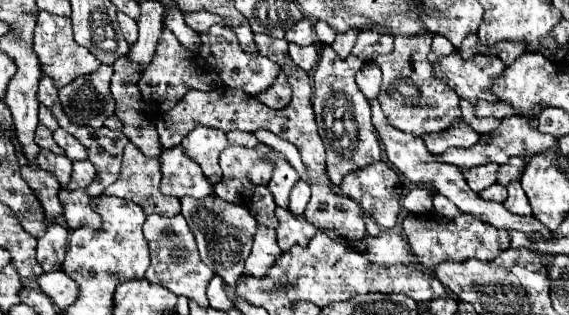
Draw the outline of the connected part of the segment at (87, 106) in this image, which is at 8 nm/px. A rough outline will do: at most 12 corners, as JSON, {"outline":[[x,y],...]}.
{"outline":[[112,65],[60,89],[68,119],[92,129],[114,115]]}

